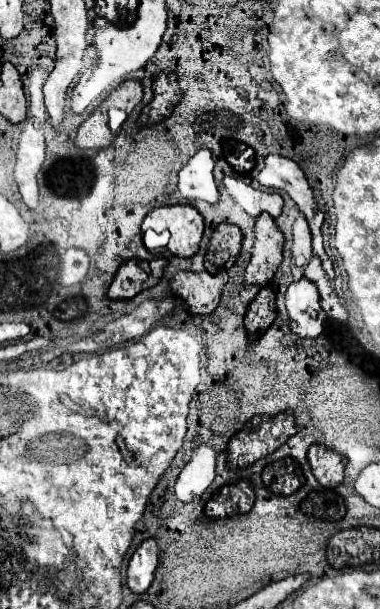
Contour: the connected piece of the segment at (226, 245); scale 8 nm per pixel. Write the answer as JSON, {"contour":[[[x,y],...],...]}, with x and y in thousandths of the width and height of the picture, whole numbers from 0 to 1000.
{"contour":[[[579,368],[568,371],[568,384],[553,388],[547,397],[547,414],[542,414],[542,443],[547,447],[574,447],[574,443],[600,443],[611,430],[621,430],[621,420],[632,417],[632,401],[637,401],[637,381],[616,368]]]}

